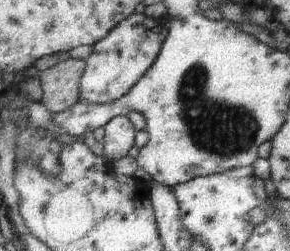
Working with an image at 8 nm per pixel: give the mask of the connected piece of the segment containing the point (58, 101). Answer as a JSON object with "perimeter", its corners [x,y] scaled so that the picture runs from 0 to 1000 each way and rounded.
{"perimeter":[[[238,235],[193,263],[128,287],[148,359],[148,414],[172,450],[207,450],[283,402],[279,315],[300,247]]]}

